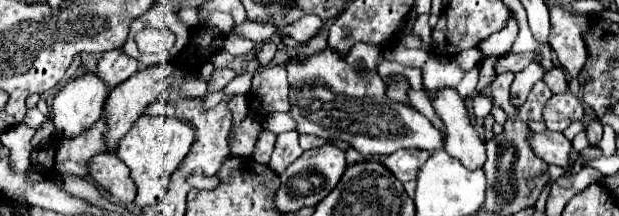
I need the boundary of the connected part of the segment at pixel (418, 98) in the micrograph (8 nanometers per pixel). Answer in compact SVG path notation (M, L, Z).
M411 90L411 92L409 92L409 100L411 100L411 104L413 104L415 108L419 108L419 110L423 112L423 116L429 116L429 120L435 120L437 128L441 128L441 132L443 132L443 146L445 146L445 136L447 136L445 124L443 124L441 118L437 116L433 104L425 98L425 92L423 92L423 90Z

